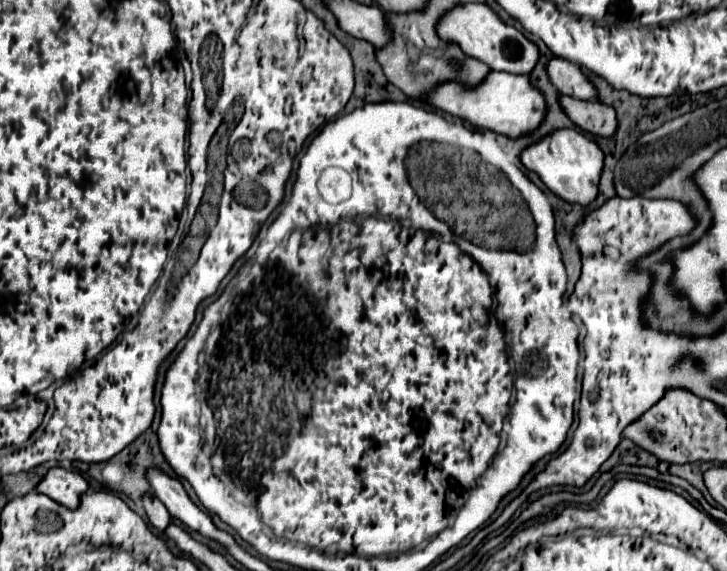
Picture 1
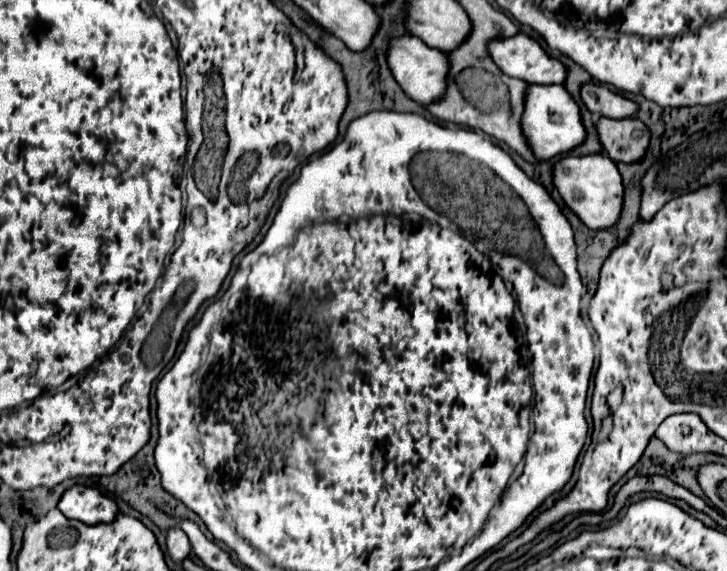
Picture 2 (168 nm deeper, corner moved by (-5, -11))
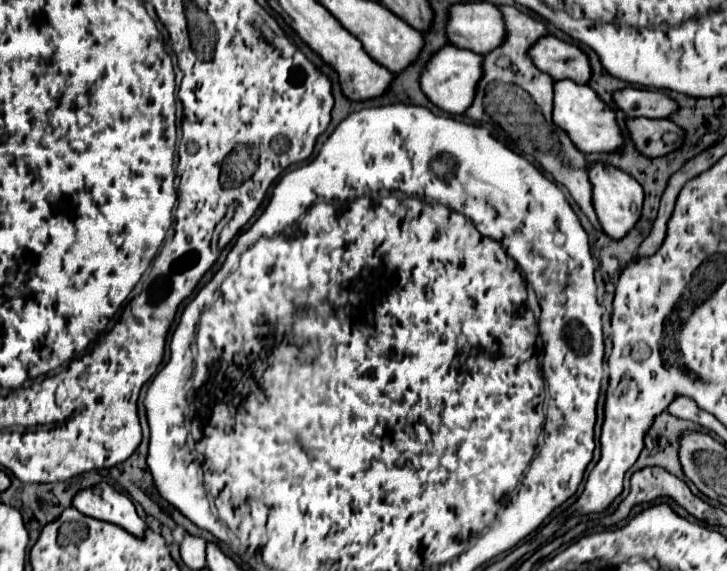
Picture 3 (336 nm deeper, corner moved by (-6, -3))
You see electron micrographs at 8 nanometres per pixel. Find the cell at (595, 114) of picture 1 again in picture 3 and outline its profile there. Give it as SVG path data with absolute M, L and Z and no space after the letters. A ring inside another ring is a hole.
M628 118L626 130L642 156L656 158L682 144L682 130L664 118Z

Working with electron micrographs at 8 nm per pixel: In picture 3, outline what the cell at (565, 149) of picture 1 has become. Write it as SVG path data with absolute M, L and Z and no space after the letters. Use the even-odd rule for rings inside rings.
M590 162L588 172L590 172L590 184L592 184L592 204L594 204L594 212L600 220L600 226L604 228L604 232L610 238L614 238L614 240L624 238L628 234L628 230L640 218L642 200L644 200L642 186L632 176L628 176L626 172L622 172L620 168L612 166L612 164Z

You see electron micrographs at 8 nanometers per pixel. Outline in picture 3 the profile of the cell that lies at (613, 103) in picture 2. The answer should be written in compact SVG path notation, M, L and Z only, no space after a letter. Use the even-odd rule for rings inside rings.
M622 88L612 94L614 104L628 116L628 118L668 118L676 102L662 92L652 92L652 90L638 90L638 88Z

